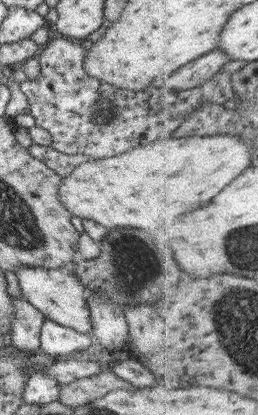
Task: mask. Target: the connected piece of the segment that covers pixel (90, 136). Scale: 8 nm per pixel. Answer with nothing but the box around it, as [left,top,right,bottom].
[19,35,236,159]

